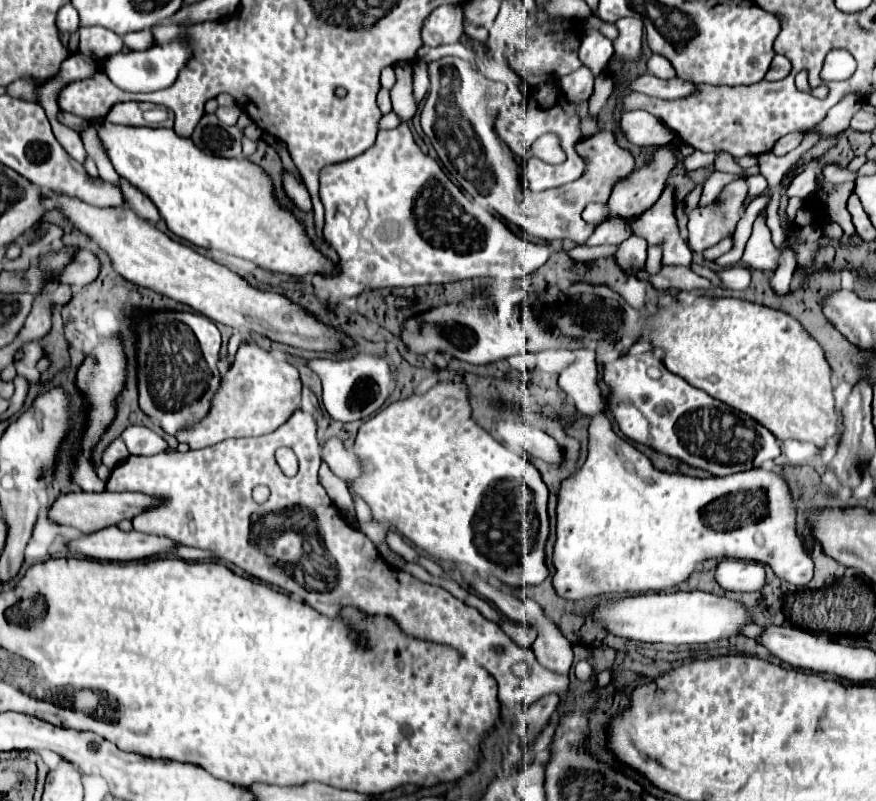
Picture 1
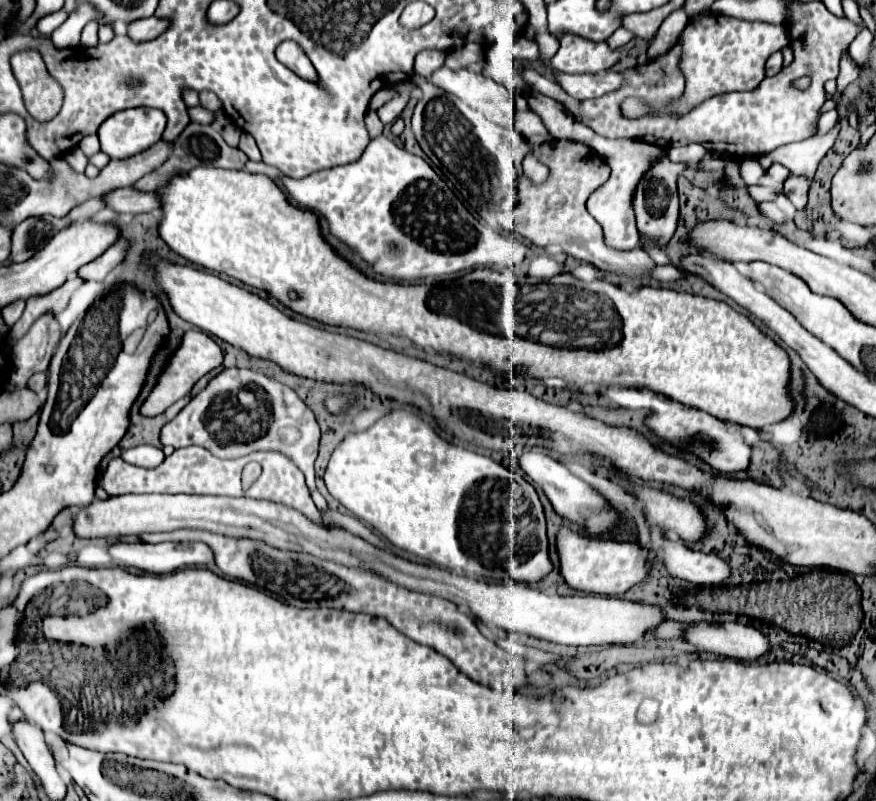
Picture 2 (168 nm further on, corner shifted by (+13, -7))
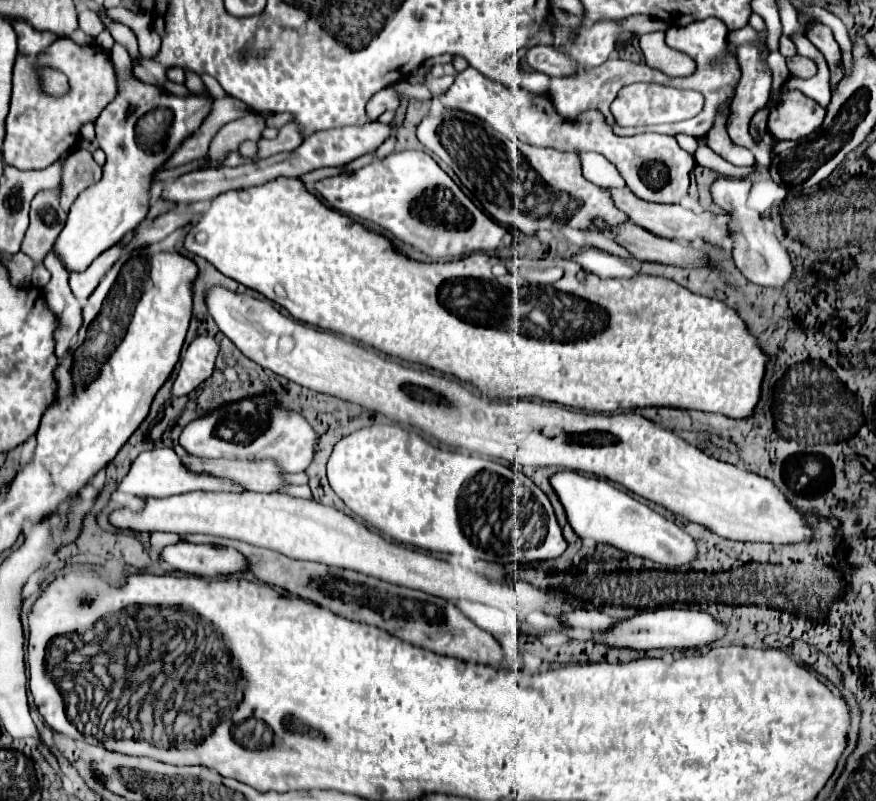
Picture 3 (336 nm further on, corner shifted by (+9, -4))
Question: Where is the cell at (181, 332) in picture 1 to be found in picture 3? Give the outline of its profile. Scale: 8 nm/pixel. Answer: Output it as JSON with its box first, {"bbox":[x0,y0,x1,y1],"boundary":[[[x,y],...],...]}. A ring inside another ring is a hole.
{"bbox":[174,337,218,395],"boundary":[[[196,337],[184,359],[180,361],[180,371],[174,381],[174,395],[188,395],[202,381],[206,381],[214,371],[214,361],[218,355],[218,343],[212,337]]]}

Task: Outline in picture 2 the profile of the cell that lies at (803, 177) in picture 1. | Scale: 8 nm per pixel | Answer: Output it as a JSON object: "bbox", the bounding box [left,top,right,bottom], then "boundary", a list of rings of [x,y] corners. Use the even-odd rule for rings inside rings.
{"bbox":[766,164,790,188],"boundary":[[[772,164],[772,166],[768,168],[768,172],[766,172],[766,178],[768,178],[770,182],[774,182],[778,188],[784,186],[784,182],[788,180],[788,176],[790,176],[790,170],[784,168],[784,166],[780,166],[780,164]]]}

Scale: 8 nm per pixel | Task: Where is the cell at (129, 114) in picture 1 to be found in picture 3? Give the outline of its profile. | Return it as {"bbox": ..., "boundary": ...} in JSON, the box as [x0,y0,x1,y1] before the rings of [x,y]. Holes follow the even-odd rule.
{"bbox":[54,45,214,271],"boundary":[[[122,45],[112,47],[112,67],[116,67],[116,95],[104,107],[102,115],[96,119],[96,139],[100,149],[106,153],[106,163],[102,167],[102,177],[98,183],[88,187],[76,197],[68,213],[66,227],[54,243],[54,251],[62,257],[68,271],[84,271],[102,251],[116,245],[126,233],[134,231],[148,215],[150,209],[150,187],[154,175],[168,163],[174,151],[188,139],[210,115],[214,97],[206,91],[202,95],[188,93],[186,97],[172,95],[166,89],[154,87],[140,81],[132,73],[132,61]],[[134,107],[134,115],[128,117],[128,109]],[[156,107],[168,107],[174,111],[174,123],[168,131],[168,139],[156,153],[146,153],[136,141],[134,125],[136,121]]]}

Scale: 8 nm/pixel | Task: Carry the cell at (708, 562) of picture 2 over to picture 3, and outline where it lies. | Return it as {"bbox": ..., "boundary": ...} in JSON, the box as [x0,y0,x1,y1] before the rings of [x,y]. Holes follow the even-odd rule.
{"bbox":[550,471,696,567],"boundary":[[[558,471],[550,477],[552,487],[556,489],[568,521],[576,535],[582,539],[584,545],[612,545],[620,551],[650,559],[654,563],[666,565],[666,567],[680,567],[694,559],[696,545],[694,539],[684,533],[676,523],[664,519],[656,511],[652,511],[648,505],[636,501],[628,493],[616,489],[604,479],[586,477],[576,471]]]}

